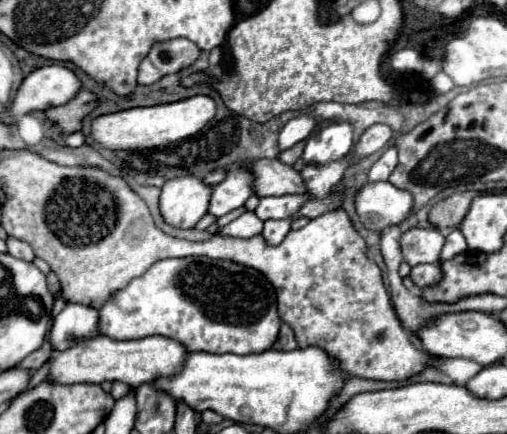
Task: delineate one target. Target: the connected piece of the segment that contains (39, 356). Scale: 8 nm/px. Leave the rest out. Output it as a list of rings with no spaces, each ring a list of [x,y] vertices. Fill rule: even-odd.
[[[45,340],[39,350],[35,350],[33,354],[29,354],[21,364],[19,368],[31,368],[31,370],[39,370],[47,360],[49,360],[49,354],[53,352],[52,346],[48,340]]]

